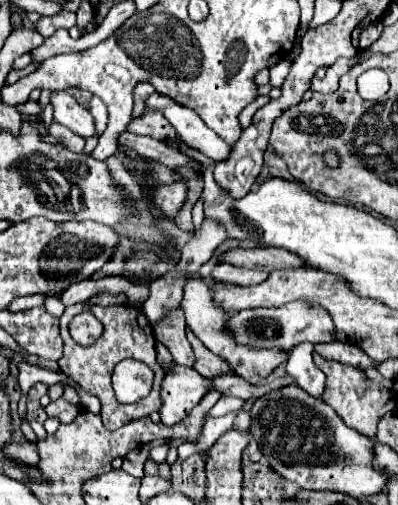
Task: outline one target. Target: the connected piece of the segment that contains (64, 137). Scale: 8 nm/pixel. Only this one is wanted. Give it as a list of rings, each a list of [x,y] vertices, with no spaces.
[[[52,123],[48,131],[50,131],[50,135],[54,135],[54,139],[56,139],[56,141],[60,141],[62,145],[66,145],[68,149],[72,149],[72,151],[78,151],[78,153],[82,153],[82,151],[84,151],[86,139],[82,139],[80,135],[74,135],[74,133],[70,133],[70,131],[68,131],[68,129],[64,129],[62,125],[56,125],[56,123]]]

